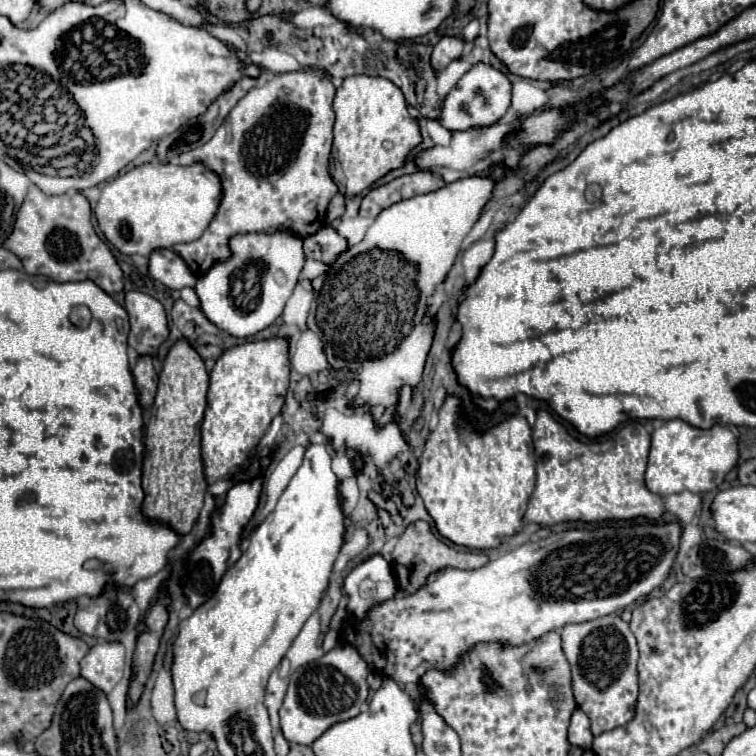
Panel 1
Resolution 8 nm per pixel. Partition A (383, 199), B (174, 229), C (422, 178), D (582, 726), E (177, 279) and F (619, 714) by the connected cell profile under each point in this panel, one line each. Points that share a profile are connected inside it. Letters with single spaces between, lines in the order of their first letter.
A C
B
D
E
F

